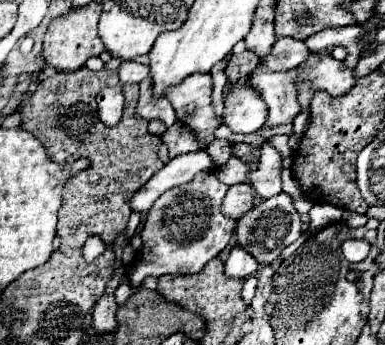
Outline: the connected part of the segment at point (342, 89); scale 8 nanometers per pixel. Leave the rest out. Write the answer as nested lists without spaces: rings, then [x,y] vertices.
[[[311,54],[297,70],[301,72],[297,82],[307,80],[313,88],[325,88],[331,96],[345,96],[357,84],[355,70],[347,68],[331,54]]]

